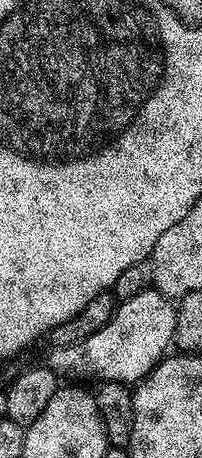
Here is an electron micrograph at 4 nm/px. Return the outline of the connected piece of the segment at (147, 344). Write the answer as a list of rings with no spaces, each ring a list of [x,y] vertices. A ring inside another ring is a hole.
[[[156,288],[143,291],[139,295],[131,295],[131,299],[120,302],[114,308],[111,319],[106,325],[99,327],[99,331],[67,347],[52,346],[48,350],[50,353],[47,368],[58,379],[66,377],[69,380],[66,382],[69,383],[118,381],[132,386],[144,381],[149,372],[170,352],[174,344],[176,322],[174,302],[158,293]]]

